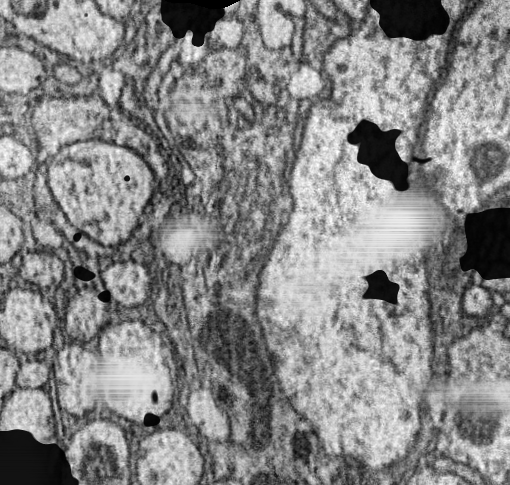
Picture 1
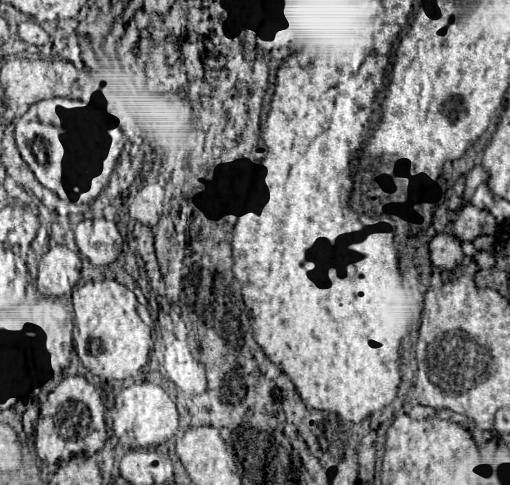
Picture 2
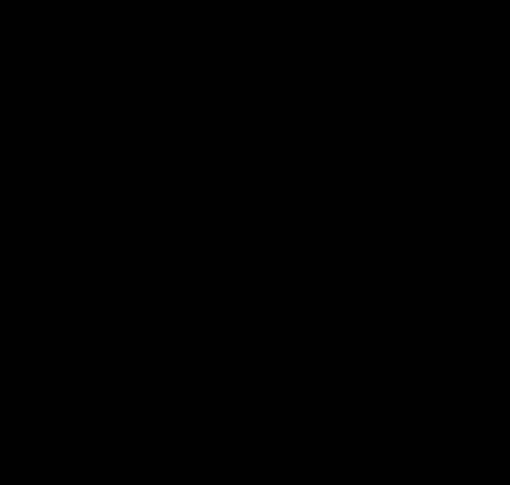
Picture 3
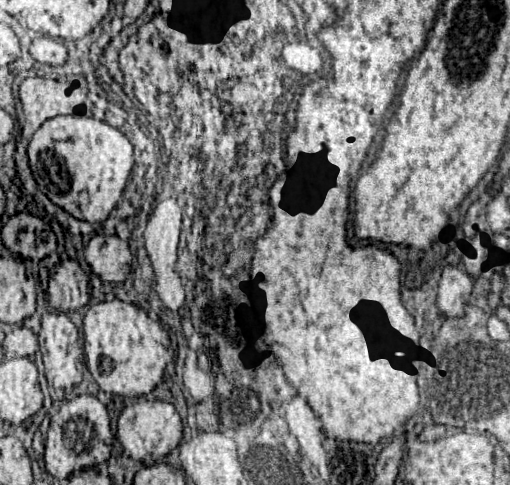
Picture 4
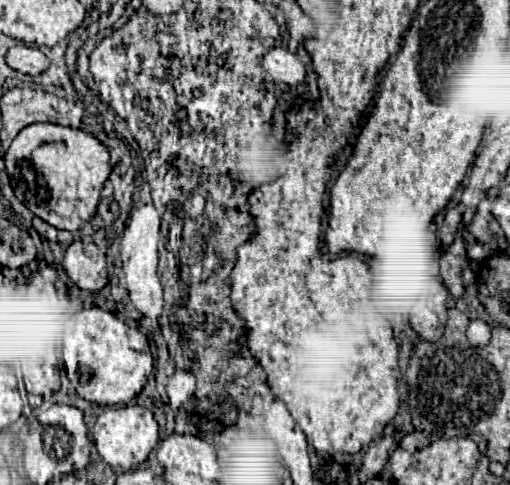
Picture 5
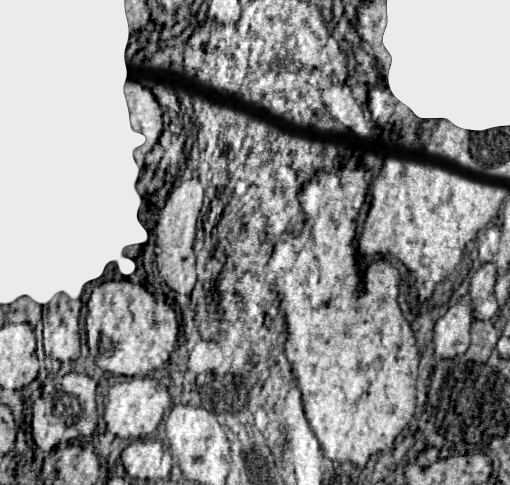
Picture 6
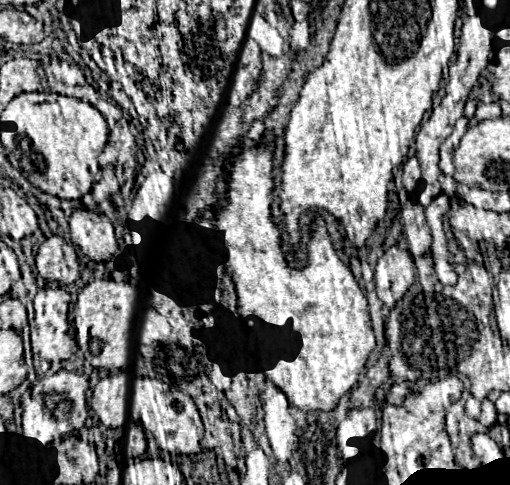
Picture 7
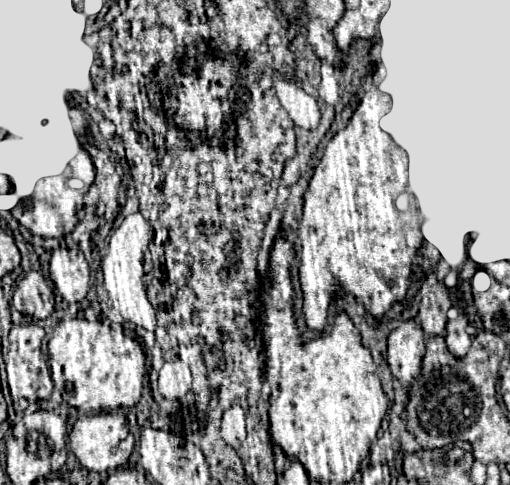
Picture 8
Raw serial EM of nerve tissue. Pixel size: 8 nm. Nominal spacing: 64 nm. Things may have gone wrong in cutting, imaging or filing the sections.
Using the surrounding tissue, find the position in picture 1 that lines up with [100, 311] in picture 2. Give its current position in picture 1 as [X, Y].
[126, 355]

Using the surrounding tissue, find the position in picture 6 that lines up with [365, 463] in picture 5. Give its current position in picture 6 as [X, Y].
[371, 469]

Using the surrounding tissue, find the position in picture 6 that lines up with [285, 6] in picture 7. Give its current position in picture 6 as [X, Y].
[382, 102]

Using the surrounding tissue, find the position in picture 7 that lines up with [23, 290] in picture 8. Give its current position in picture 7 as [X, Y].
[46, 255]

